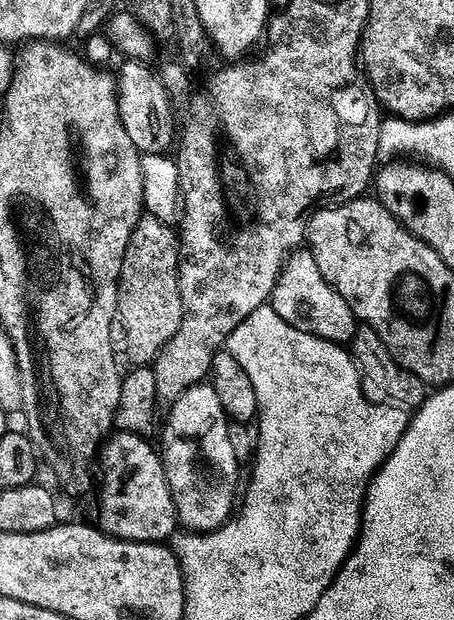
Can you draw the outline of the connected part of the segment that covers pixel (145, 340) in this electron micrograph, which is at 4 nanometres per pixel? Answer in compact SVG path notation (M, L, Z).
M142 215L128 259L119 316L123 324L125 320L130 346L141 355L140 363L145 366L152 365L185 327L187 296L183 288L181 292L183 240L178 229L176 232L173 228L159 216Z

